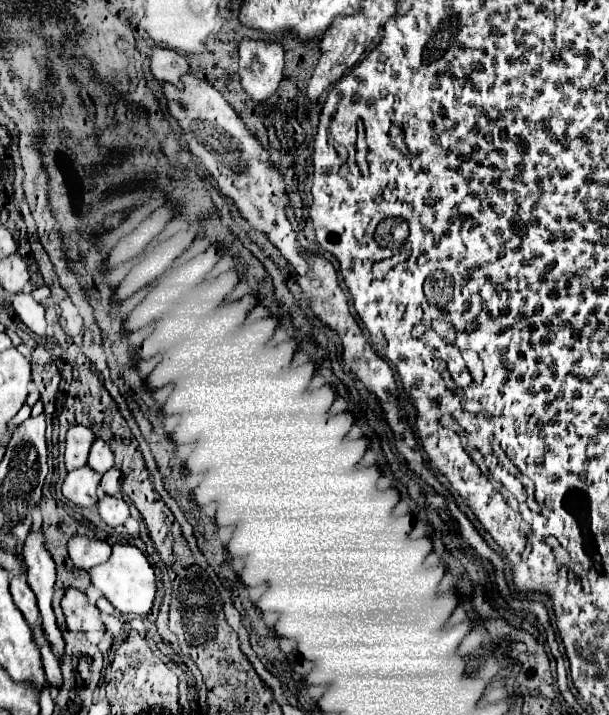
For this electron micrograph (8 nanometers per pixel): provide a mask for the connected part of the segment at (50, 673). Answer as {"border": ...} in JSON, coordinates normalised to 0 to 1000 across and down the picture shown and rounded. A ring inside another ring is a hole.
{"border":[[[77,897],[72,898],[72,902],[66,906],[66,910],[71,920],[71,930],[76,947],[80,951],[84,959],[94,961],[94,964],[97,965],[103,957],[97,924],[89,916],[84,903]]]}

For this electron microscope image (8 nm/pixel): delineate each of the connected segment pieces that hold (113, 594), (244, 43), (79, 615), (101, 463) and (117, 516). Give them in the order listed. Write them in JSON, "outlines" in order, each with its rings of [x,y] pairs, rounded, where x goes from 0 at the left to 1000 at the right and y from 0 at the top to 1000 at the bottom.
{"outlines":[[[[190,761],[177,786],[154,792],[148,797],[151,817],[174,834],[174,839],[200,859],[243,859],[256,836],[256,803],[243,789],[240,778],[213,761]]],[[[397,53],[391,62],[394,109],[401,126],[420,140],[440,137],[463,112],[466,67],[460,59]]],[[[108,825],[102,836],[102,853],[108,873],[122,884],[174,884],[174,876],[164,864],[164,853],[144,842],[141,831],[131,825]]],[[[158,613],[158,618],[151,621],[151,629],[148,629],[148,641],[144,641],[144,652],[164,663],[177,660],[184,652],[187,652],[187,635],[181,629],[181,624]]],[[[167,694],[161,702],[161,719],[181,738],[190,738],[190,736],[200,736],[207,730],[207,724],[213,722],[213,713],[200,697]]]]}

